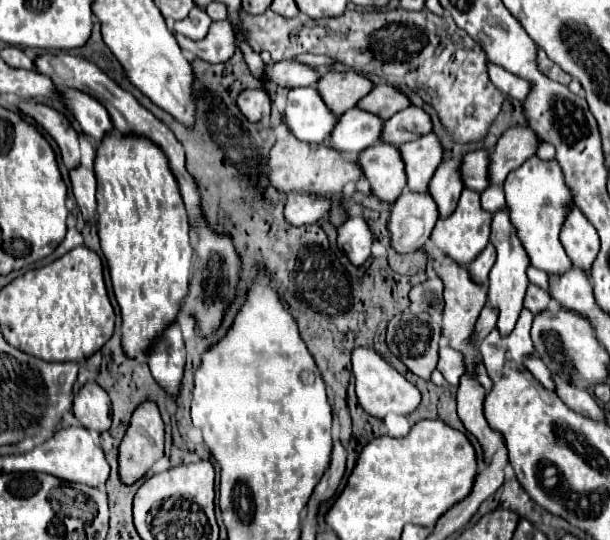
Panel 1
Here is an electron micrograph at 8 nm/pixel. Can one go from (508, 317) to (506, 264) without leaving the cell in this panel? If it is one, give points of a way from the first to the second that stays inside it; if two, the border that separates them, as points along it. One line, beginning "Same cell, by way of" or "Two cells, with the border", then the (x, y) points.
Same cell, by way of (504, 291)

